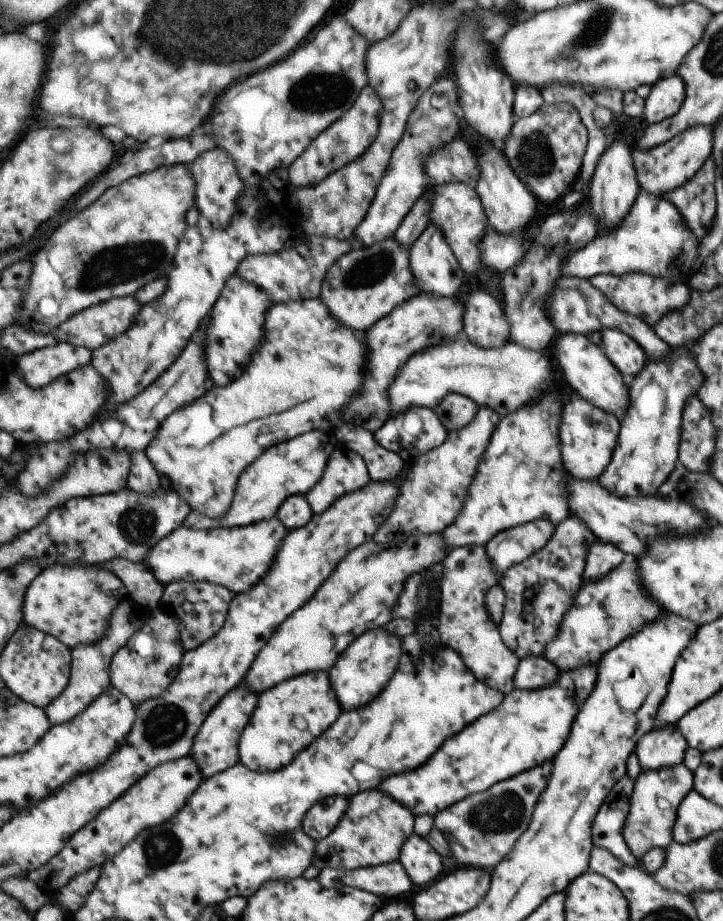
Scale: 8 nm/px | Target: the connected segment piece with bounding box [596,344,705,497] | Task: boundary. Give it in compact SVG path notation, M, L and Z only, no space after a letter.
M683 344L669 348L669 352L657 360L647 358L638 376L627 380L629 404L618 432L618 445L606 471L596 479L609 493L631 497L654 496L675 469L683 408L687 398L696 395L705 380L689 347Z

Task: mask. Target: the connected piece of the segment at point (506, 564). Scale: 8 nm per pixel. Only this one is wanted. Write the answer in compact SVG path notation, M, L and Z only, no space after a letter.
M541 519L499 532L486 545L487 556L491 558L495 572L505 574L515 564L524 562L545 548L555 535L555 530L556 526L551 520Z

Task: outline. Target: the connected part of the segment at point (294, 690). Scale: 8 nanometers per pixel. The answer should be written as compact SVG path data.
M323 671L309 672L303 676L297 676L297 678L291 678L279 686L268 689L263 694L259 694L258 697L257 709L254 716L251 716L250 724L247 724L247 728L243 730L239 742L240 763L254 772L281 770L281 768L289 766L291 762L298 759L301 752L314 744L315 740L318 740L319 736L322 736L323 732L331 727L331 724L335 724L343 712L343 708L337 700L337 694L331 686L329 673Z

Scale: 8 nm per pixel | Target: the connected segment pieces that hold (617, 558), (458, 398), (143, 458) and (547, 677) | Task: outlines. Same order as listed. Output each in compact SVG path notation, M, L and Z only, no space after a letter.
M596 539L595 544L589 548L589 556L587 556L584 573L587 583L591 582L591 580L599 580L601 576L605 576L607 572L622 564L624 559L625 555L619 548L615 548L609 542Z
M452 393L434 411L449 431L455 431L471 424L479 408L479 404L476 404L470 397Z
M146 450L133 452L130 455L133 456L133 468L131 468L128 488L145 496L153 496L161 486L161 480L159 480L161 476L157 474L157 468L149 460Z
M544 656L521 658L515 674L515 688L536 690L553 686L559 680L559 670Z

